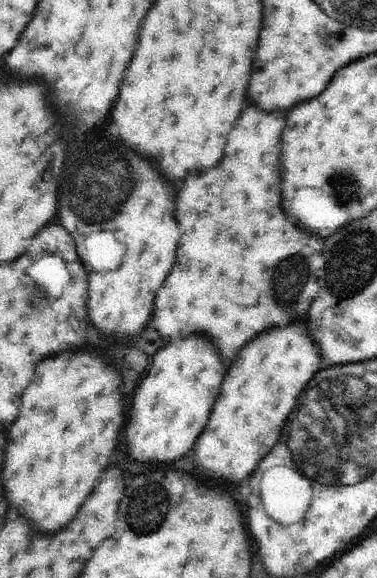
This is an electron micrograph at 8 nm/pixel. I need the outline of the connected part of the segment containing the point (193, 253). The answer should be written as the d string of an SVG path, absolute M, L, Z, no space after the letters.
M250 104L228 136L224 160L208 172L188 172L176 202L176 218L182 232L178 256L156 298L156 310L160 312L156 312L154 326L166 340L178 338L186 328L196 332L202 330L220 346L222 356L232 360L236 352L260 332L268 328L284 328L294 318L298 320L308 312L320 288L320 272L324 272L324 240L298 228L282 210L282 162L278 158L284 118L286 112L260 112L260 108Z

